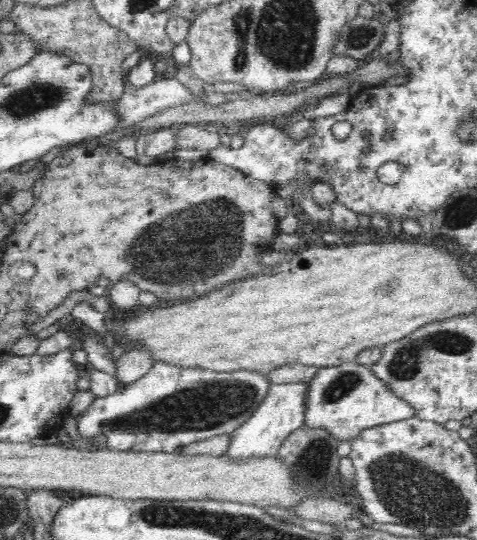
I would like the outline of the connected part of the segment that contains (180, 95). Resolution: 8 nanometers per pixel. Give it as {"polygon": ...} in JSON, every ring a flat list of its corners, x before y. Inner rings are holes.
{"polygon":[[140,47,137,48,137,52,133,52,131,56,127,56,127,58,123,60,123,64,121,64,121,68,123,70,122,77,124,80,124,91,119,98,119,113,121,113,122,119,121,127,133,126,133,124,137,124,137,122,145,120,144,118,148,117,151,113,156,113,161,109,175,105,198,103,201,106,216,107,228,102,227,94,223,94,223,92,215,92,215,90,211,88,212,84,207,84,205,89,203,89,198,95,195,95,191,89,181,84,181,82,179,82,175,77,170,78,169,80,165,79,163,81,156,80,155,82,142,87,131,83,131,81,129,81,128,72,140,61,140,52,142,50,143,49]]}

